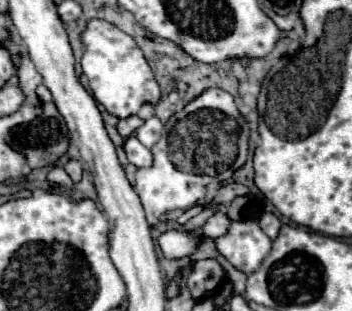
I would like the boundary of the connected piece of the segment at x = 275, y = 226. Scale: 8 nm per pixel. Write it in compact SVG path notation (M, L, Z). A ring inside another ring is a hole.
M265 212L265 216L261 216L259 224L261 224L263 232L265 232L269 238L275 238L275 236L277 236L277 232L279 232L279 228L281 228L279 218L277 218L275 214L271 214L271 212Z

